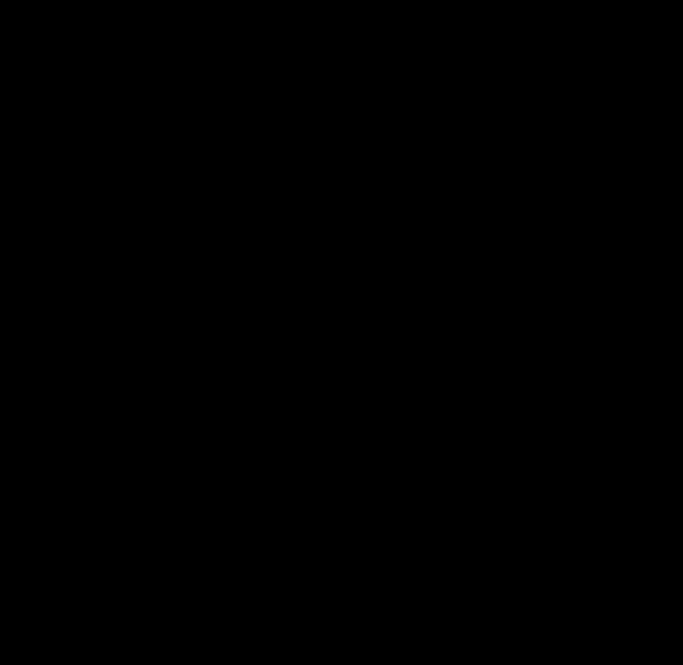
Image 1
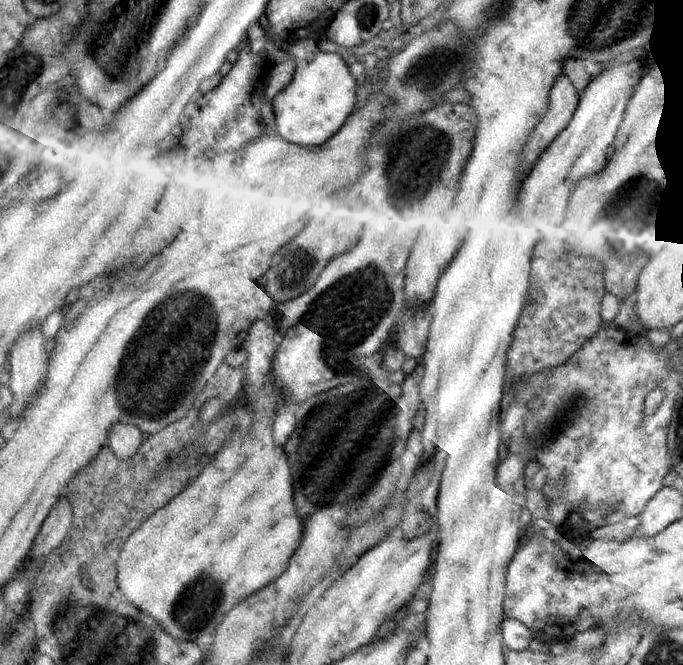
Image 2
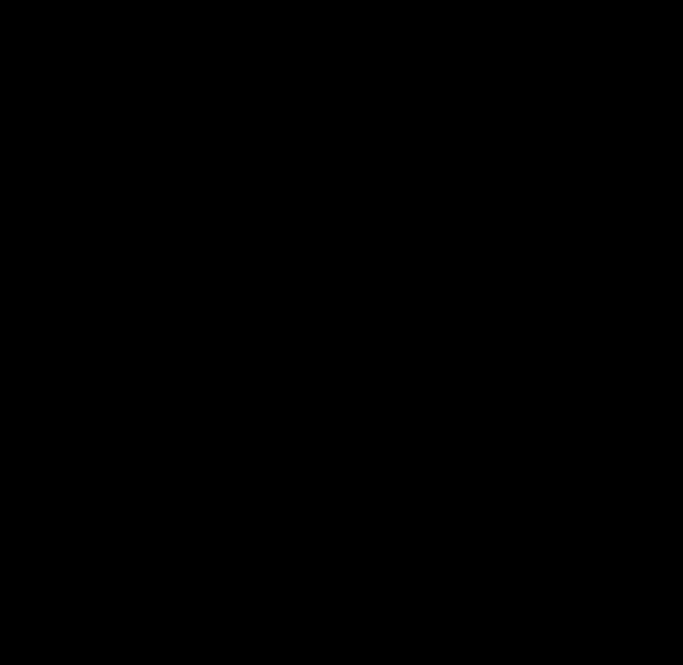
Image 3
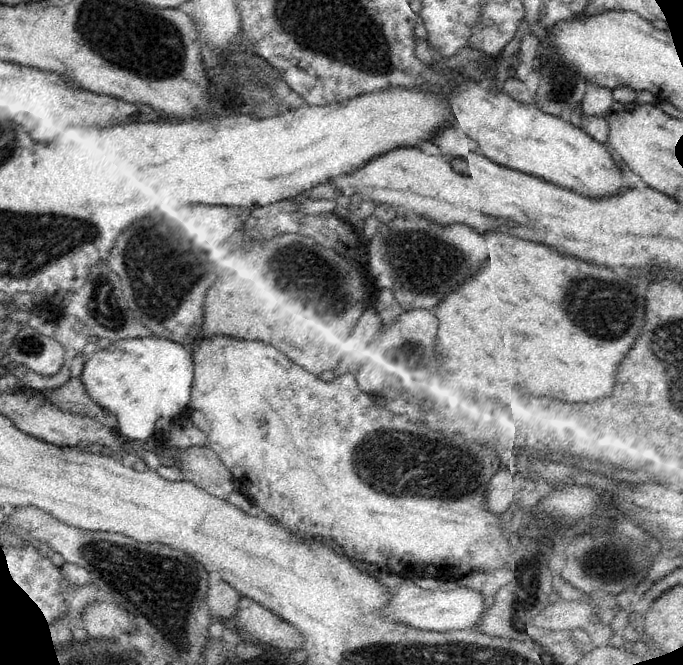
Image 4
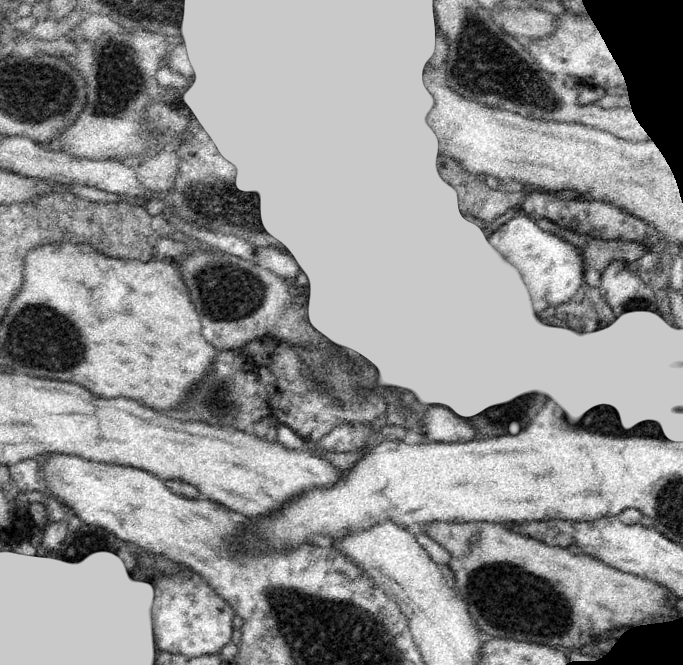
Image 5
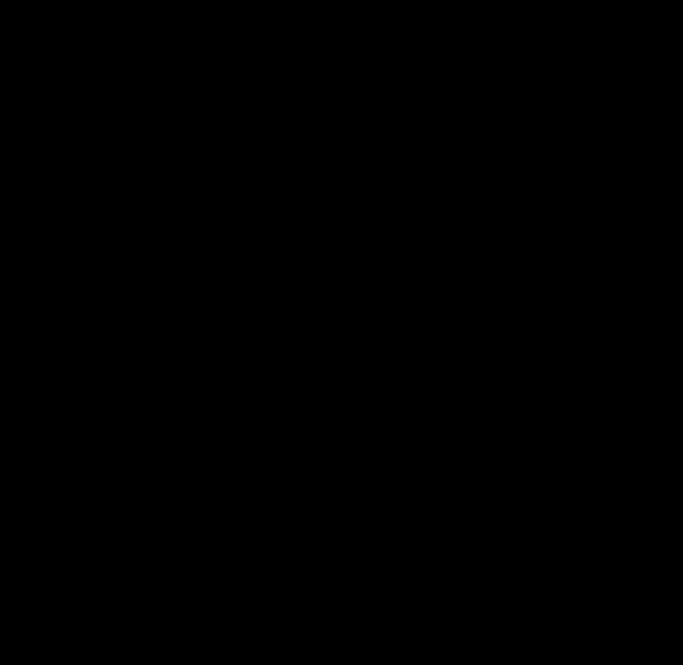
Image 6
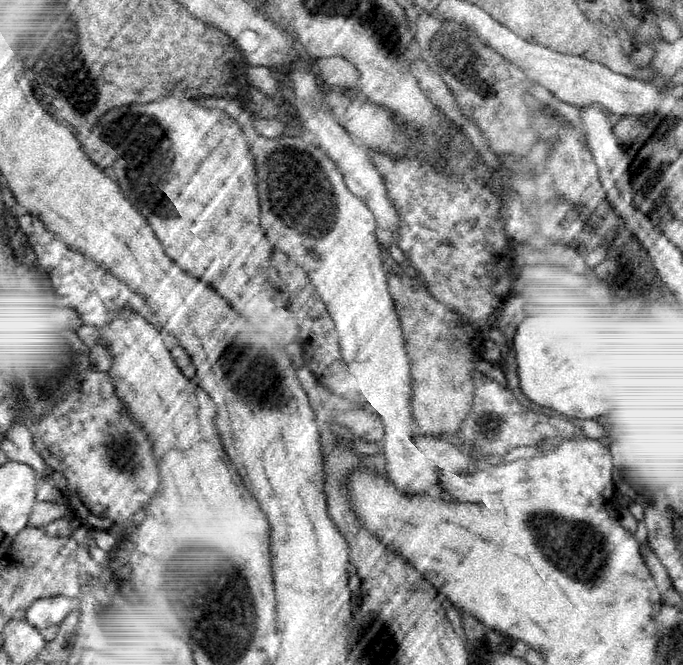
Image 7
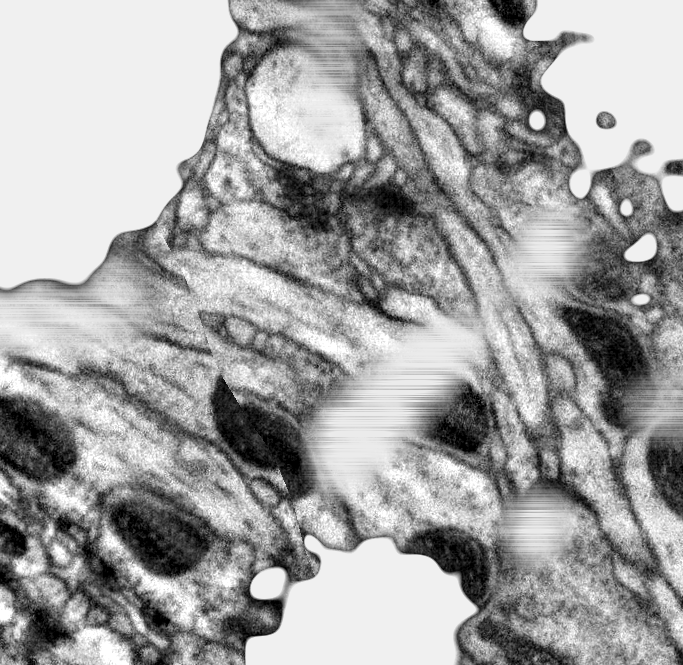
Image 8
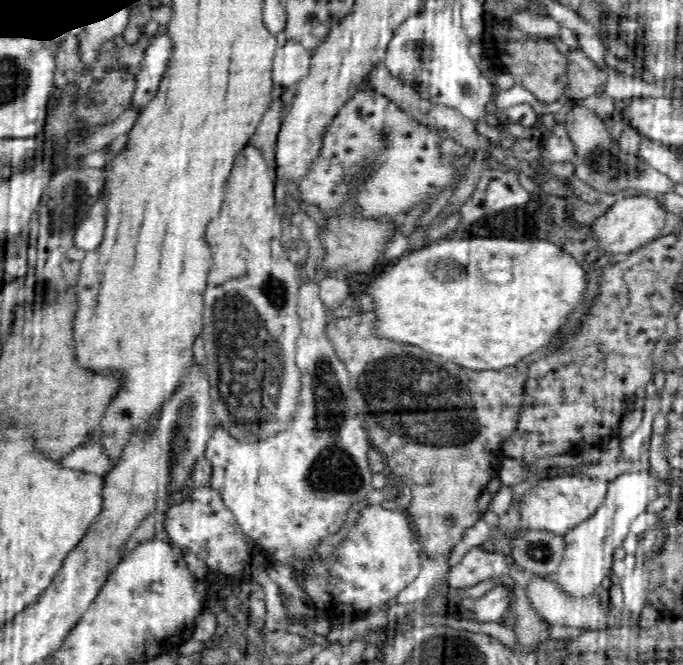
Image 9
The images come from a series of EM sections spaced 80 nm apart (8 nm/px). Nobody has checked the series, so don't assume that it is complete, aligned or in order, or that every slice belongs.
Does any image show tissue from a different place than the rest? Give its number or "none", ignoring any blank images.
9

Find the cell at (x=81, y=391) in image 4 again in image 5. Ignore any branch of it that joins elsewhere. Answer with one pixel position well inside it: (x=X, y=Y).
(x=597, y=256)

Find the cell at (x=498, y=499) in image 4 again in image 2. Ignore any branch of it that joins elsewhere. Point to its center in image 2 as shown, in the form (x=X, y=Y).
(x=124, y=440)

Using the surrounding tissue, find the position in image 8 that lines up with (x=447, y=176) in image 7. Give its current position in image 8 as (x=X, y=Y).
(x=473, y=262)

